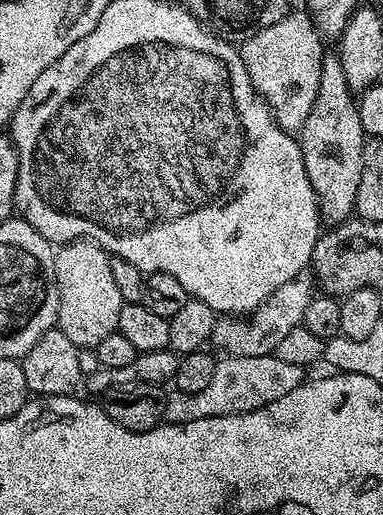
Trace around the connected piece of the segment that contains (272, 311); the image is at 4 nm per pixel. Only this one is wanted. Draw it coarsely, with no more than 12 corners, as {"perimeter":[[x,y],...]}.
{"perimeter":[[308,275],[282,283],[247,319],[221,316],[214,345],[267,357],[303,322],[317,293]]}

